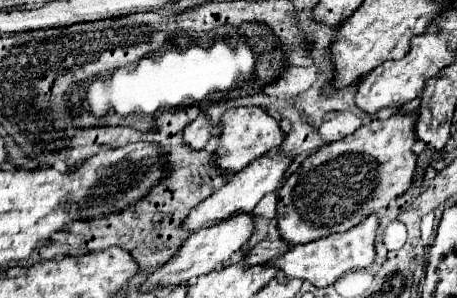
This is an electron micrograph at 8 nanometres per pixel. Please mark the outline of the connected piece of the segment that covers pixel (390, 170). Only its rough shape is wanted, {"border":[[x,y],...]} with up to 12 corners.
{"border":[[415,114],[321,146],[277,194],[287,244],[407,192]]}

